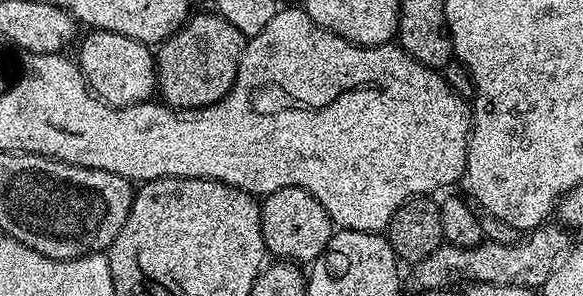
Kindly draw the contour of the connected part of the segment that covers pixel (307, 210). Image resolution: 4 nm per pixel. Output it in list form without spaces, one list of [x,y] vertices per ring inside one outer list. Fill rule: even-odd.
[[[285,188],[268,194],[261,201],[262,233],[266,243],[266,251],[271,257],[282,262],[313,262],[328,246],[336,225],[331,222],[330,215],[320,206],[312,194],[303,188]]]

